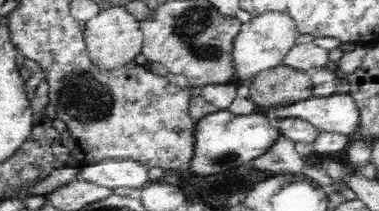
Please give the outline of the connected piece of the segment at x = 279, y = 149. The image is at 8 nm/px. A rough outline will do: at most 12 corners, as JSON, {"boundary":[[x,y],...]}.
{"boundary":[[280,135],[258,159],[256,173],[302,171],[330,183],[327,171],[310,167],[292,140]]}

